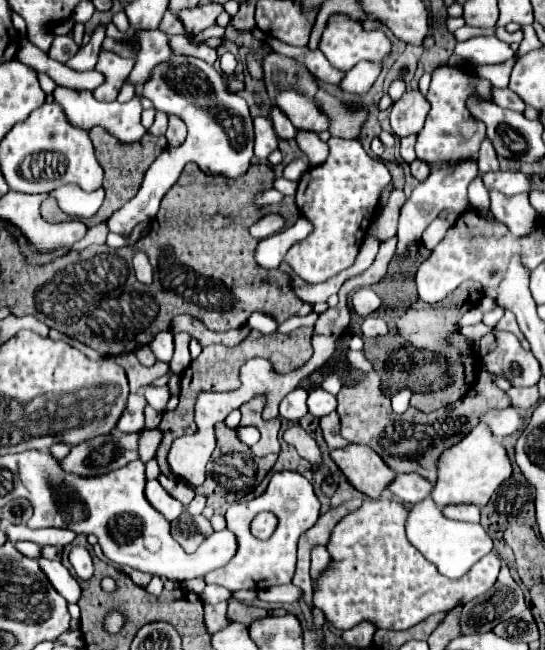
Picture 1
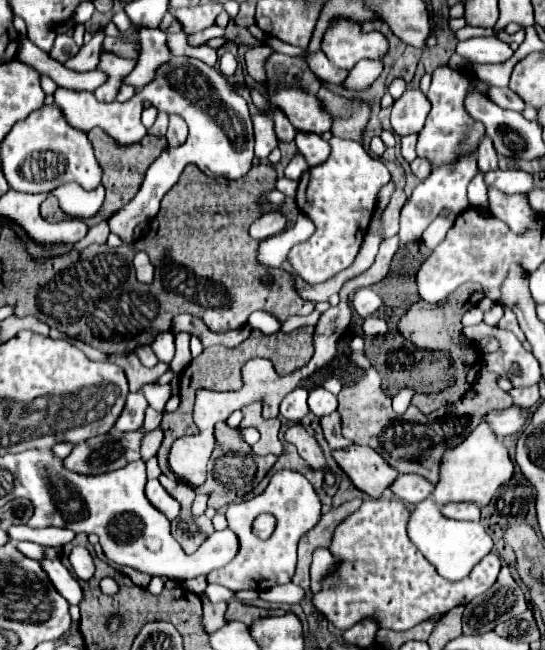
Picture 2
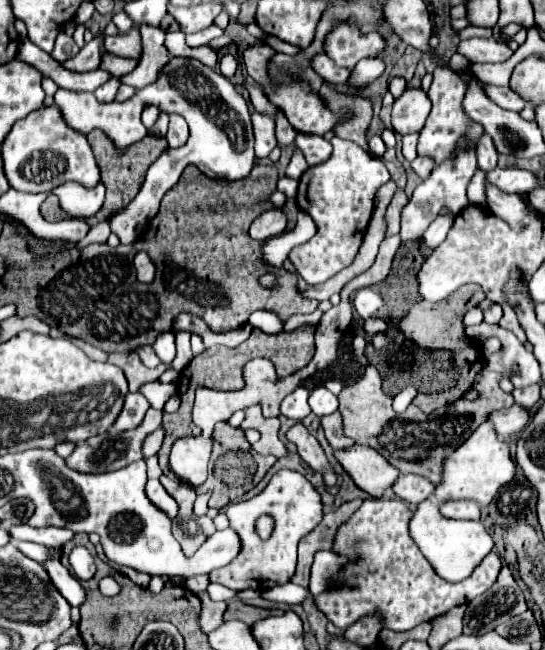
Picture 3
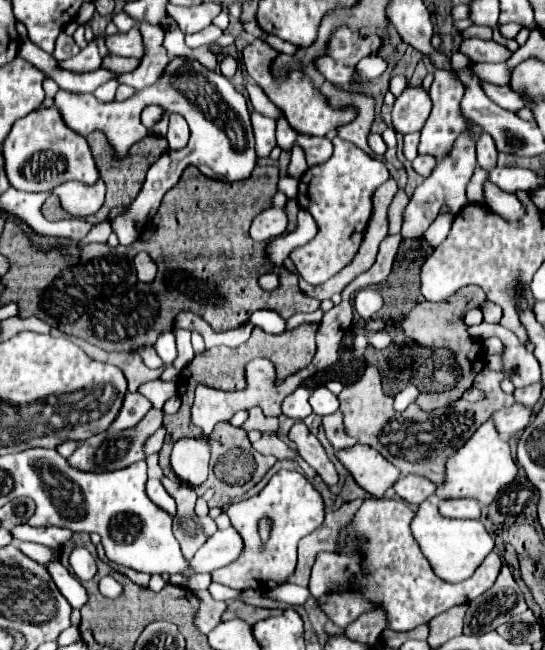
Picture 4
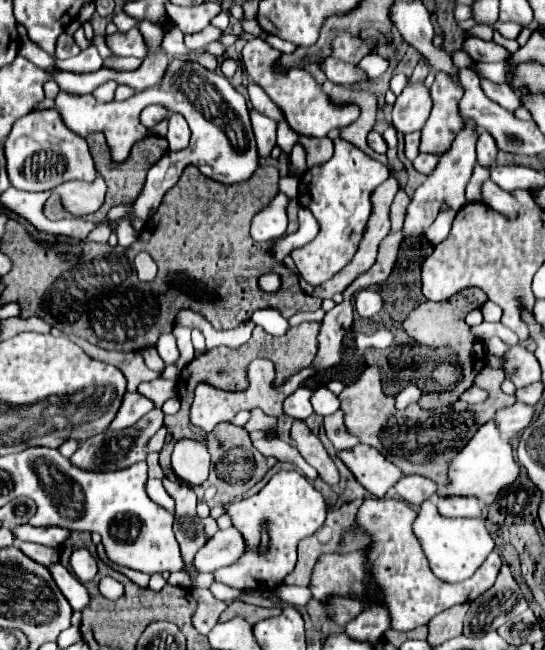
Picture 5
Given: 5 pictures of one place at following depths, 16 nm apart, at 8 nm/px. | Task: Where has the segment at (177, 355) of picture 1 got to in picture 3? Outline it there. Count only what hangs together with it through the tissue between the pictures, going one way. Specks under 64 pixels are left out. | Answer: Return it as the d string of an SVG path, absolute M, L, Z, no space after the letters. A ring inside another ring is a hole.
M176 332L176 358L172 360L172 368L176 372L182 372L192 360L192 350L190 350L190 334L188 332Z

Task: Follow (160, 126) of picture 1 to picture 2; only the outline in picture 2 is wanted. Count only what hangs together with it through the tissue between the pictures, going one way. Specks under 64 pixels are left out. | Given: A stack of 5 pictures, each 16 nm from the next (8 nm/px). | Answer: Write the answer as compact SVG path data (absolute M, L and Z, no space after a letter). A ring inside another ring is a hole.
M158 112L156 121L149 130L149 133L155 136L165 135L167 131L167 117L169 115L165 112Z

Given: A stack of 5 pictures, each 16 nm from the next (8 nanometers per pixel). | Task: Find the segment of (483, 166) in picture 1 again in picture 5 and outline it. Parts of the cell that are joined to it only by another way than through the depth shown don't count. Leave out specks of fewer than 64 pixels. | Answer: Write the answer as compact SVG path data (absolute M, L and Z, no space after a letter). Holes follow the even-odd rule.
M482 132L476 144L476 152L478 152L478 164L484 168L494 168L496 166L496 144L494 138L488 132Z

